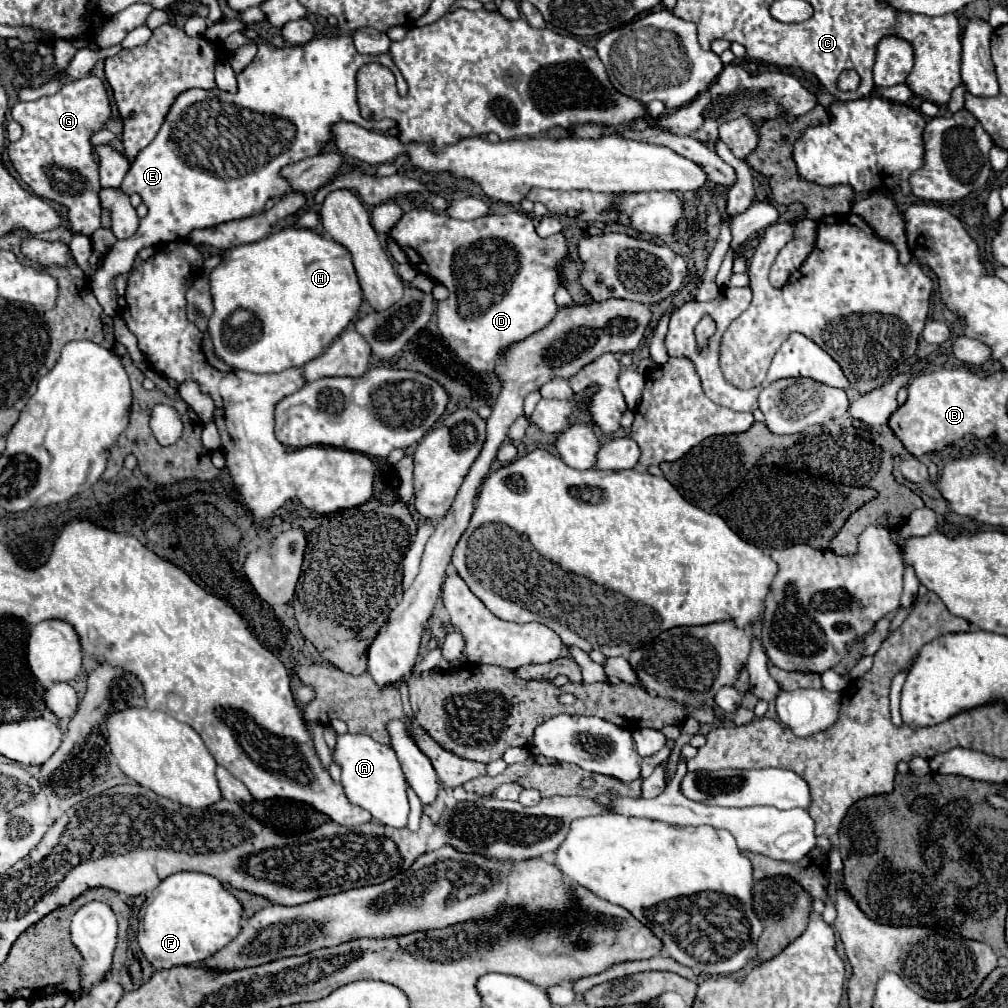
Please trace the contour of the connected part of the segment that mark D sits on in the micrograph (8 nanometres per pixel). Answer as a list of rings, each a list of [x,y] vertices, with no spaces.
[[[415,207],[403,213],[389,235],[407,253],[413,269],[435,277],[451,291],[449,299],[437,303],[437,327],[459,359],[471,365],[477,373],[495,373],[501,349],[509,349],[511,343],[523,341],[541,331],[557,313],[553,295],[563,281],[557,263],[567,257],[565,237],[563,233],[557,233],[549,239],[541,239],[535,233],[533,221],[523,213],[513,211],[505,215],[485,215],[473,221],[459,221],[443,211]]]

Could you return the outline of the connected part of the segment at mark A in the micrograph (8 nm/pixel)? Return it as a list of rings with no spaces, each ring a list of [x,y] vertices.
[[[345,733],[337,737],[337,749],[333,753],[333,759],[339,761],[339,765],[343,767],[341,783],[351,803],[365,807],[381,825],[389,825],[395,829],[403,829],[407,825],[407,781],[397,761],[397,755],[389,745],[381,745],[369,735]]]

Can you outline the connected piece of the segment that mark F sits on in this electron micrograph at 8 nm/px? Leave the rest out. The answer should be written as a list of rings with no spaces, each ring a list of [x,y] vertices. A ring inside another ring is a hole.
[[[175,873],[153,891],[149,905],[141,909],[137,941],[145,959],[155,969],[201,963],[223,949],[241,931],[241,903],[211,875]]]

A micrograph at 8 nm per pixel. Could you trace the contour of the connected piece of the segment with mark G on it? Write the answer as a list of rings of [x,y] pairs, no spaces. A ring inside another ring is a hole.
[[[85,77],[65,85],[59,93],[37,101],[19,101],[11,109],[13,119],[23,127],[19,141],[9,145],[9,157],[19,177],[41,197],[59,201],[69,209],[69,227],[89,235],[101,227],[99,207],[99,165],[93,157],[89,135],[107,123],[111,115],[107,91],[97,77]]]

